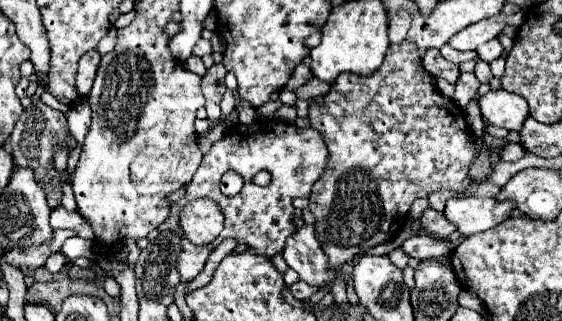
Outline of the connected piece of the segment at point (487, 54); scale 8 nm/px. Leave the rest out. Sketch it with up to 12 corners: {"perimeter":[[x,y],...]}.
{"perimeter":[[497,38],[479,46],[477,56],[493,62],[501,56],[503,48]]}

